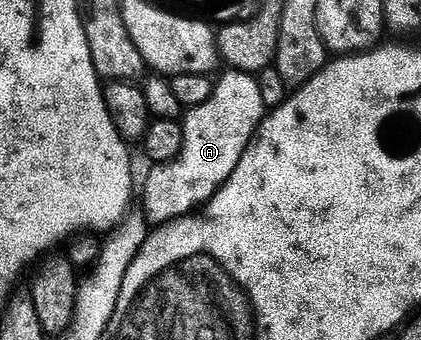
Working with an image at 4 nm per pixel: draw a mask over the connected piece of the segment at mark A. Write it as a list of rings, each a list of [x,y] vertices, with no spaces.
[[[225,71],[221,80],[215,81],[210,98],[202,102],[202,106],[187,109],[183,117],[184,142],[182,154],[171,164],[152,164],[149,167],[148,177],[144,180],[144,209],[142,215],[149,225],[163,226],[172,220],[179,220],[208,203],[217,190],[234,174],[242,154],[246,154],[247,147],[256,136],[260,125],[264,123],[266,109],[262,102],[262,94],[258,91],[256,76],[250,72]]]

